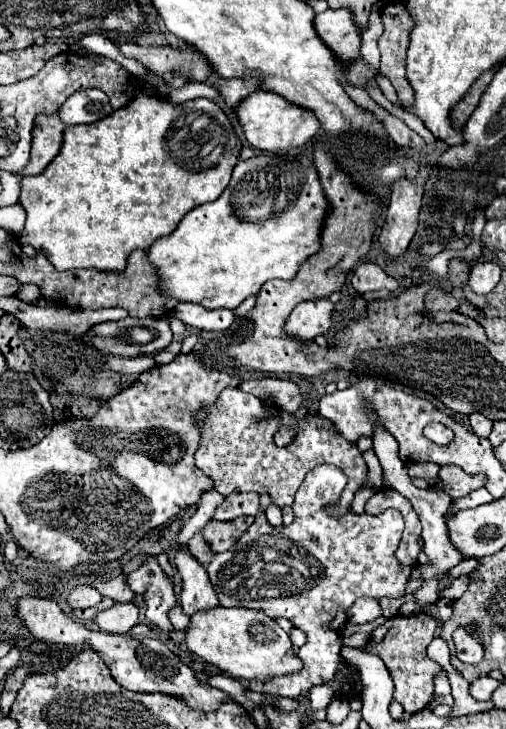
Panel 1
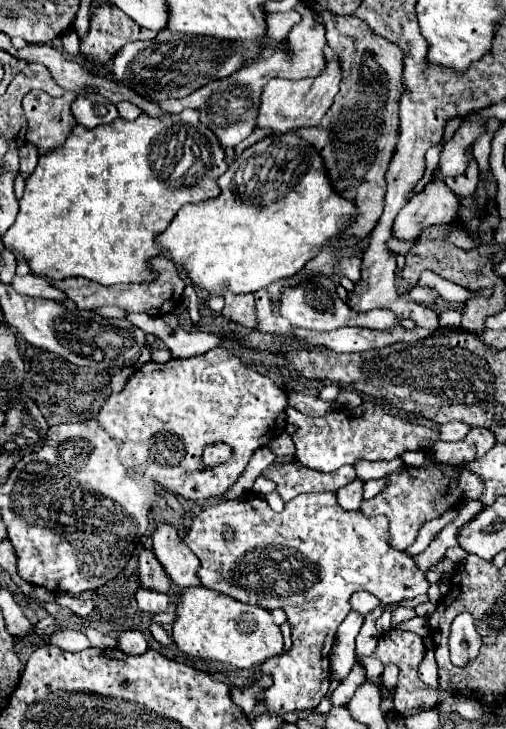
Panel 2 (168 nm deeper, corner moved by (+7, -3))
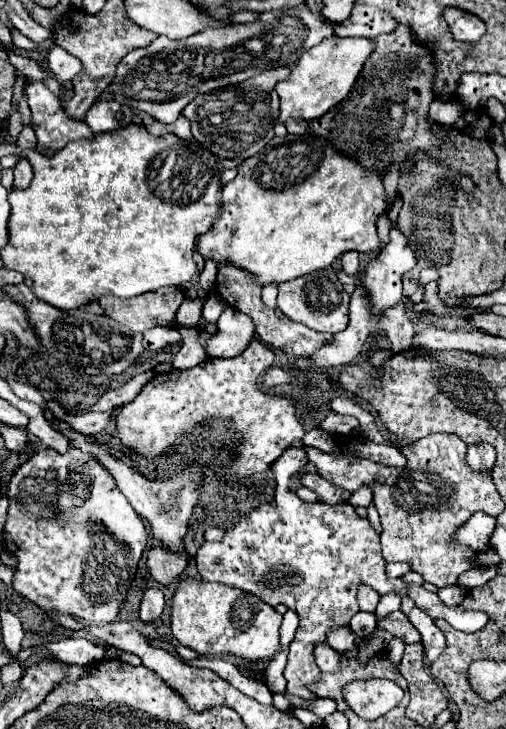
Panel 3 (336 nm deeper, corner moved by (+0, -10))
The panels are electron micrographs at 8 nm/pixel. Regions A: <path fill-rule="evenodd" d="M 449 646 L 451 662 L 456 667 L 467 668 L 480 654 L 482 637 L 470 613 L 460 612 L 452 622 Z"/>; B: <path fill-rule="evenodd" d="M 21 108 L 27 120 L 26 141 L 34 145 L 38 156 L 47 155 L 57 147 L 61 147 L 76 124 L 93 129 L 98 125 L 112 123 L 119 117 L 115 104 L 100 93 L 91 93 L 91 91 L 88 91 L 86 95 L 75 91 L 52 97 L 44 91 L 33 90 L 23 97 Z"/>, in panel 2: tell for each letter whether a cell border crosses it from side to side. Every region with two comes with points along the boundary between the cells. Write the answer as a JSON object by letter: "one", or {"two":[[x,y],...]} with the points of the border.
{"A":"one","B":{"two":[[78,93],[70,104],[71,115],[76,123]]}}

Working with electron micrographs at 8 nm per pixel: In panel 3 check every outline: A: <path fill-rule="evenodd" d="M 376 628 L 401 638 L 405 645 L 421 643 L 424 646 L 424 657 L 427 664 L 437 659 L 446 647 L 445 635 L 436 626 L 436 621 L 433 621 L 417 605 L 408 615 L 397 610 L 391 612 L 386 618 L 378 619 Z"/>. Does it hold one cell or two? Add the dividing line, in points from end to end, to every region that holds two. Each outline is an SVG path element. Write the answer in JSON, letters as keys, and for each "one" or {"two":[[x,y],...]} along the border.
{"A":{"two":[[408,615],[409,622],[418,631],[420,642]]}}

